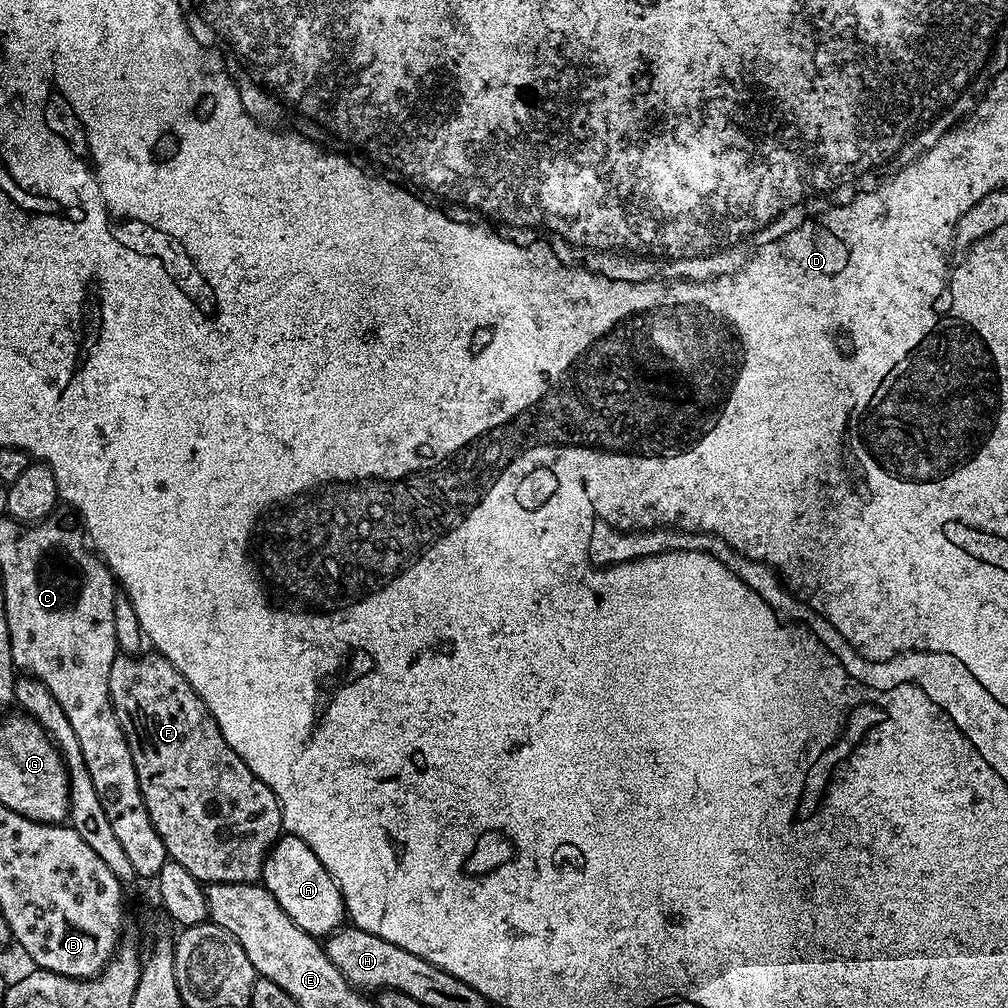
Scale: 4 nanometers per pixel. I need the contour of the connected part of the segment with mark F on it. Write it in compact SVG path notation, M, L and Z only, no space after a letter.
M155 650L139 655L117 654L110 666L110 698L126 734L134 770L146 802L150 822L166 846L169 860L190 870L201 884L254 884L260 880L264 859L282 835L280 803L276 796L242 762L226 742L206 702L166 657Z

